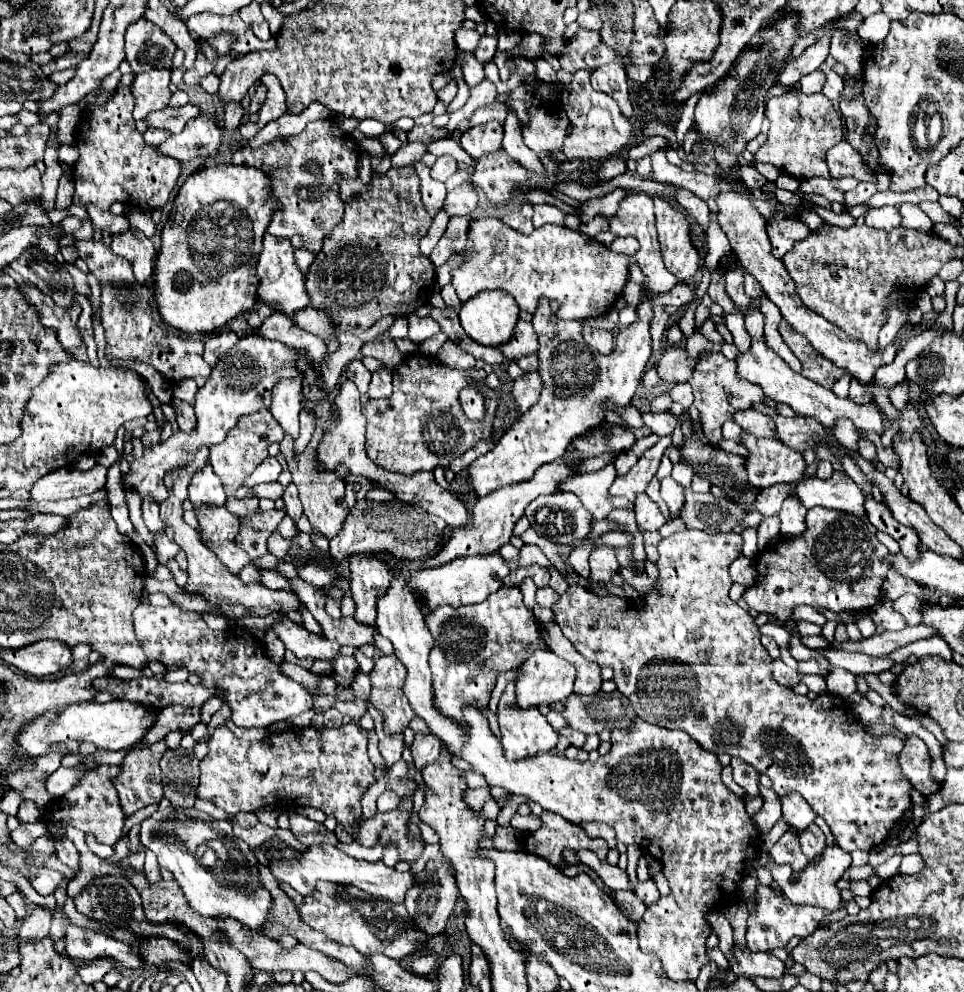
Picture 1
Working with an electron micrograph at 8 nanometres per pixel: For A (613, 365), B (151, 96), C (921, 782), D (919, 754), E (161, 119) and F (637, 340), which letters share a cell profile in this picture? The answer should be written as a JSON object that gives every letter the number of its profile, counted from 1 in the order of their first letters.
{"A":1,"B":2,"C":3,"D":3,"E":4,"F":1}

